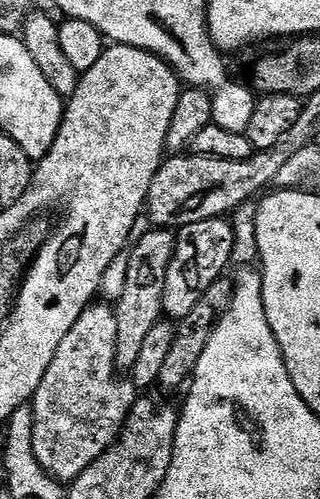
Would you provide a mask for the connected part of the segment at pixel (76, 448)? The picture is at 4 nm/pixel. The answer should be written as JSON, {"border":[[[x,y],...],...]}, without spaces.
{"border":[[[90,304],[75,327],[63,335],[63,343],[59,343],[59,351],[55,351],[31,402],[34,453],[49,476],[62,483],[72,483],[117,442],[139,396],[132,380],[117,377],[117,310],[112,304],[97,304]]]}

